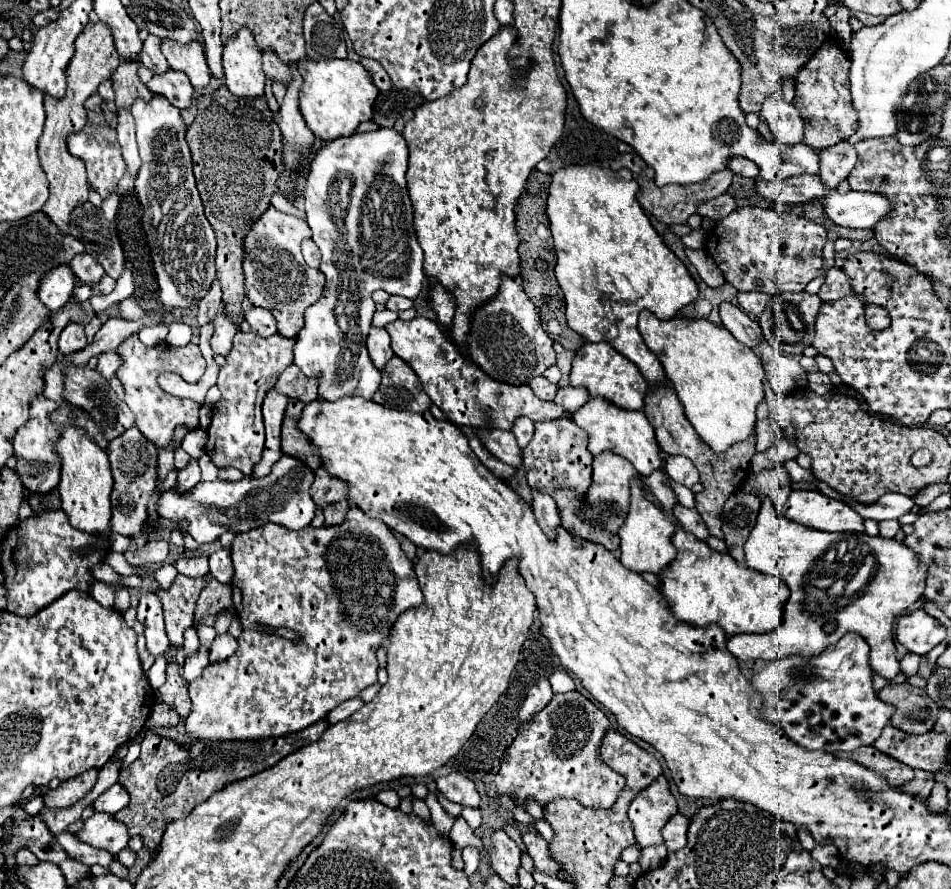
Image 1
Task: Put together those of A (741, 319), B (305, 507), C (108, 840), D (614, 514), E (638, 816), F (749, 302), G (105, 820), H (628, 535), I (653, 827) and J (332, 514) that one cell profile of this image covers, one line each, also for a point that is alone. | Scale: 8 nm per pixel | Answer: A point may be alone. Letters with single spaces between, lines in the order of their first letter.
A
B
C G
D
E I
F
H
J

